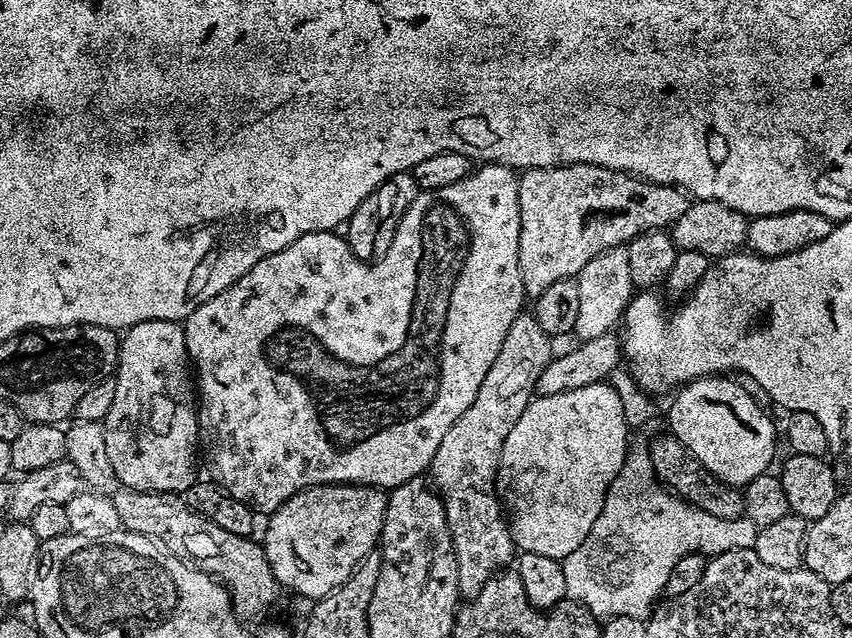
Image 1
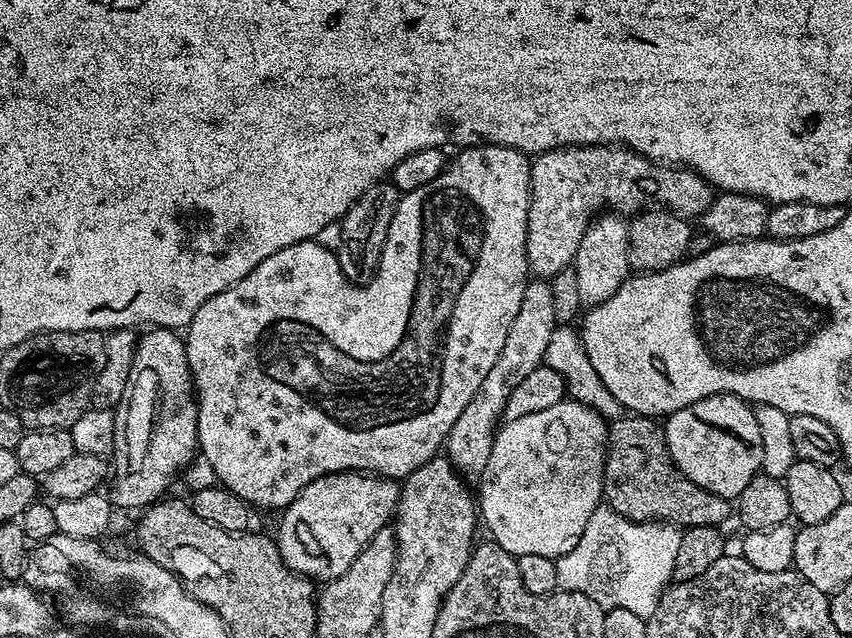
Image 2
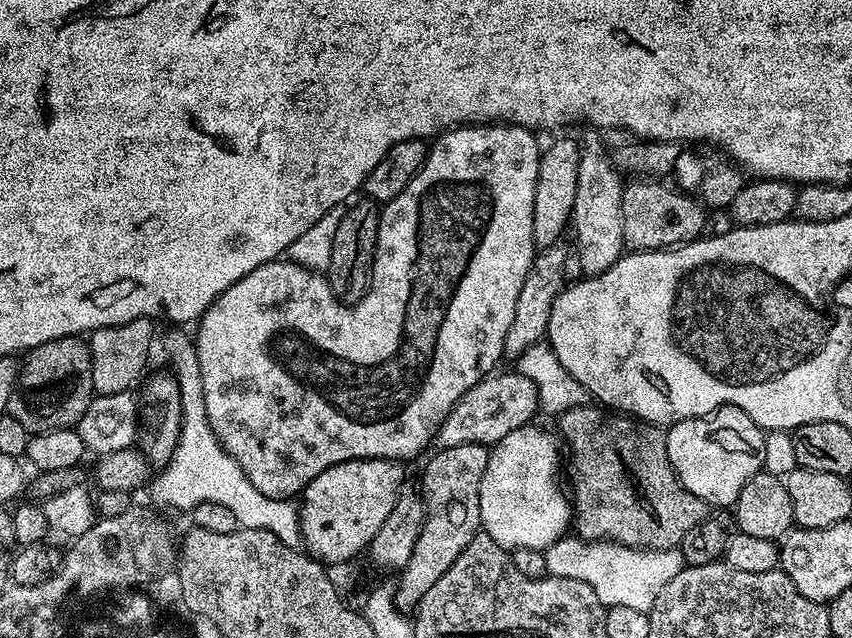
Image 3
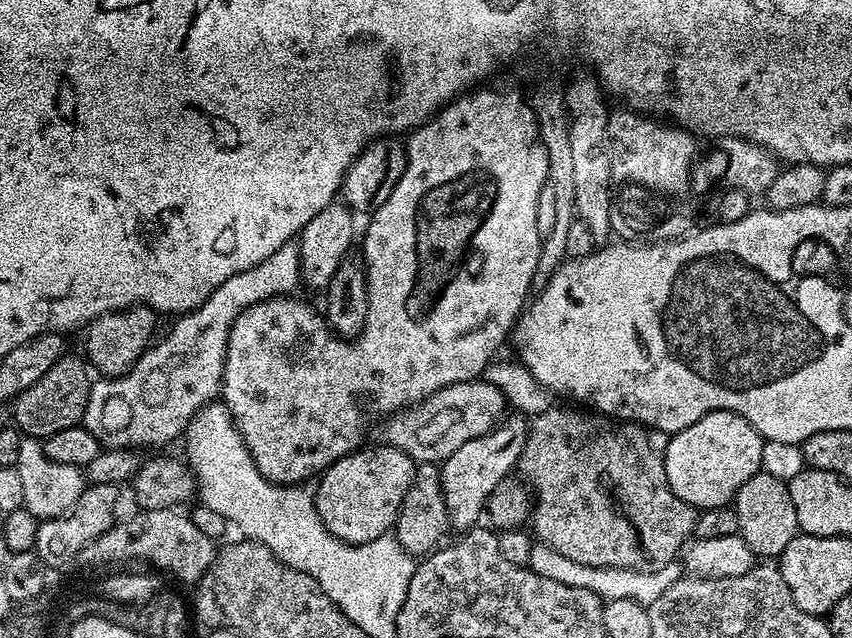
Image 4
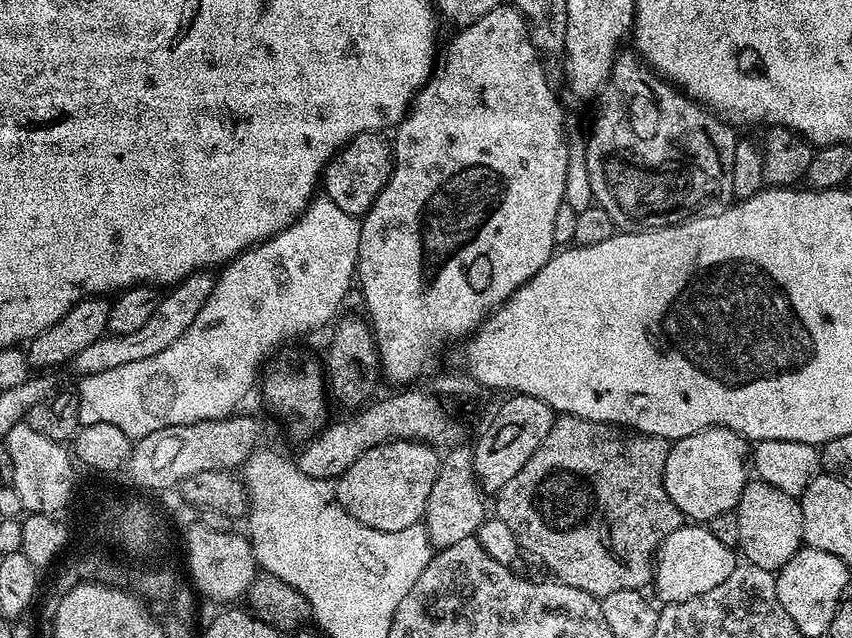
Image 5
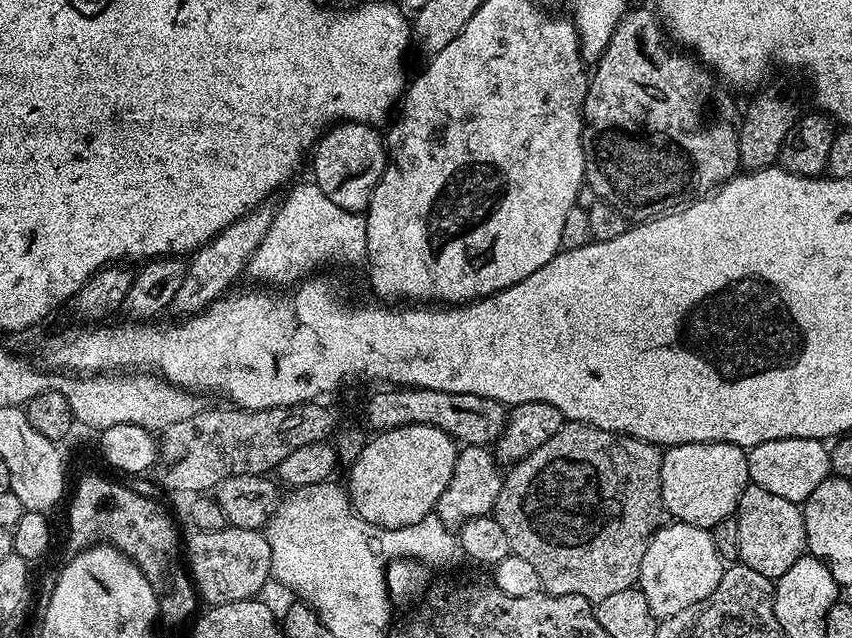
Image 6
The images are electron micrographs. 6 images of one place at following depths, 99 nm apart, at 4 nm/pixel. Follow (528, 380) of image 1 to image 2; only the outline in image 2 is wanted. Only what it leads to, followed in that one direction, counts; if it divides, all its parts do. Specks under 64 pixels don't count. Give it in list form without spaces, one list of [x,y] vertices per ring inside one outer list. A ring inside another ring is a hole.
[[[544,278],[529,279],[526,290],[522,290],[522,306],[514,322],[510,322],[510,331],[506,333],[506,346],[502,346],[502,354],[498,362],[494,362],[490,374],[482,378],[482,386],[478,386],[478,394],[470,398],[470,406],[458,414],[458,422],[450,430],[446,441],[446,455],[461,473],[479,474],[491,456],[492,440],[496,436],[498,425],[504,415],[504,407],[510,398],[512,388],[530,374],[530,370],[544,364],[546,346],[549,345],[551,332],[557,327],[554,318],[554,294],[551,283]]]

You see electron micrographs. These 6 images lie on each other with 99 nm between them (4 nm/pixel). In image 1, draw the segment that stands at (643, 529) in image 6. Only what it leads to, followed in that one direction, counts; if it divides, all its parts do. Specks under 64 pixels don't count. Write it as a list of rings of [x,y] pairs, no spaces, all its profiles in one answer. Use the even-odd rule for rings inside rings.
[[[663,434],[650,444],[650,455],[652,458],[652,471],[655,479],[665,489],[671,490],[687,504],[693,504],[706,514],[714,514],[714,518],[726,518],[727,520],[738,520],[744,516],[744,494],[735,484],[727,484],[718,479],[706,466],[699,464],[692,455],[676,441],[671,434]]]

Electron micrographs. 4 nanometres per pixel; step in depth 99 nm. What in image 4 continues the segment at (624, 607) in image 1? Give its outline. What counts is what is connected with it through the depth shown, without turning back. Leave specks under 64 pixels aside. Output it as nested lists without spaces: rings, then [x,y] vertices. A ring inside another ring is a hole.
[[[539,542],[533,543],[528,567],[531,568],[534,574],[538,574],[542,578],[550,578],[554,582],[562,582],[566,586],[578,586],[590,590],[605,602],[618,598],[630,598],[634,602],[645,606],[654,603],[675,580],[681,579],[682,576],[681,565],[676,562],[662,566],[653,572],[632,572],[628,568],[582,566],[580,562],[570,562],[570,558],[558,554],[552,548],[547,548]]]

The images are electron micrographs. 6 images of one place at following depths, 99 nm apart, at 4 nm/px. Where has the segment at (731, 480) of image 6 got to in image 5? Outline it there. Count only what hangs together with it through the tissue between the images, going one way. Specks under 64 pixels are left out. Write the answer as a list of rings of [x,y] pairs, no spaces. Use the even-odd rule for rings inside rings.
[[[703,428],[675,441],[668,449],[664,467],[664,485],[670,502],[678,506],[681,517],[692,522],[707,522],[723,512],[733,511],[744,485],[749,483],[750,444],[729,428]]]

